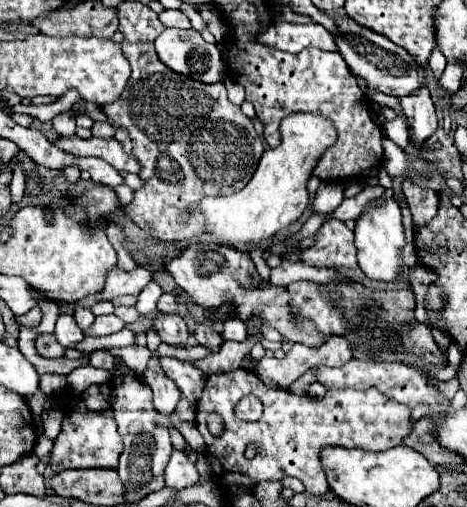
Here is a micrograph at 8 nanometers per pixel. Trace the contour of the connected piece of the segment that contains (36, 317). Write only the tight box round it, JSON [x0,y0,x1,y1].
[17,306,43,326]

